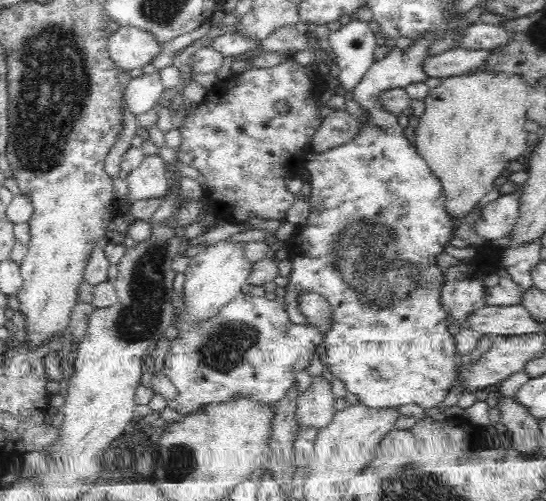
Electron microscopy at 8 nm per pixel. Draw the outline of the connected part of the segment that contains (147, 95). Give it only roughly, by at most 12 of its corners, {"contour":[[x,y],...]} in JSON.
{"contour":[[159,70],[131,78],[123,103],[137,116],[163,93]]}

